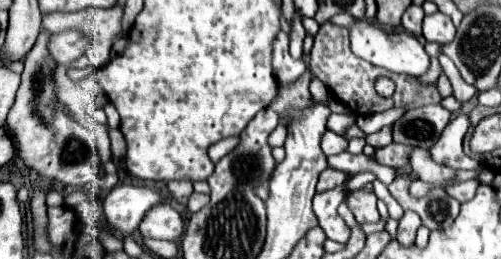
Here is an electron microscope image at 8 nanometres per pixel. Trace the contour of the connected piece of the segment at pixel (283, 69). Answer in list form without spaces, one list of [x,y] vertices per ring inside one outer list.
[[[279,32],[273,42],[273,74],[281,84],[293,82],[297,76],[305,72],[303,60],[293,60],[289,54],[289,36],[285,32]]]

